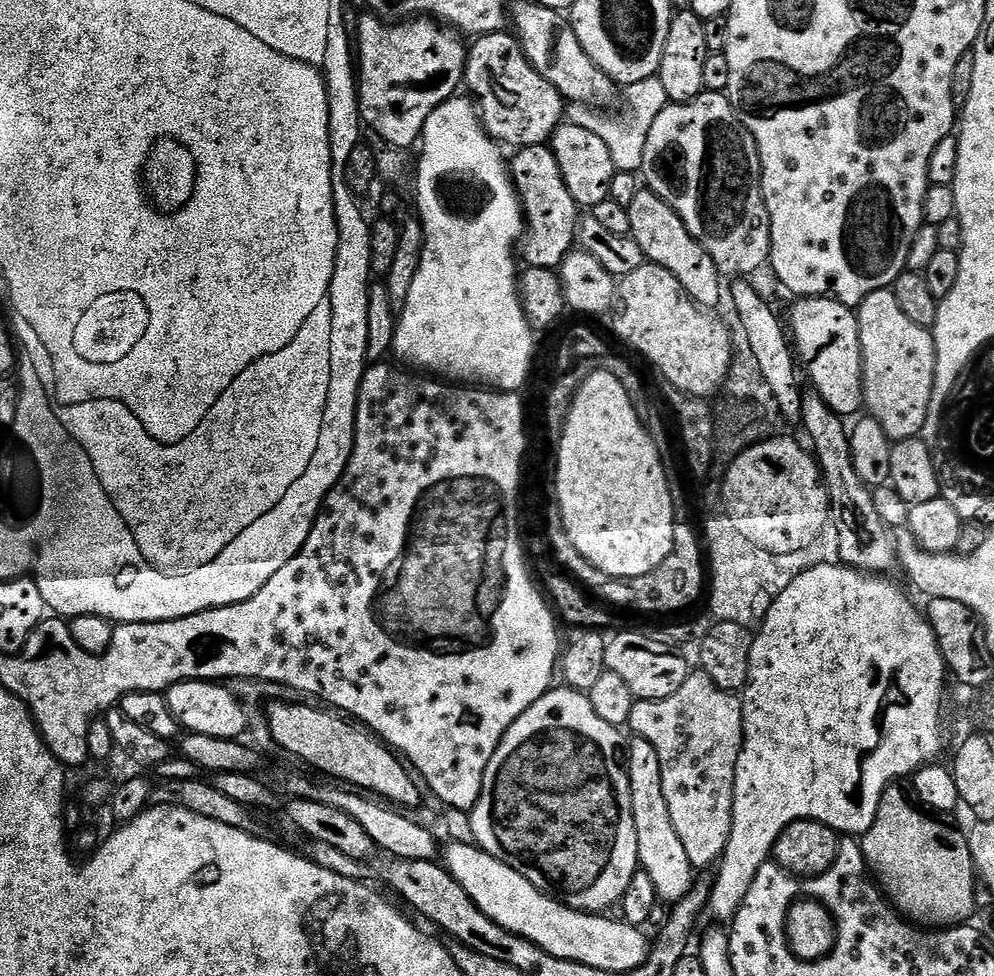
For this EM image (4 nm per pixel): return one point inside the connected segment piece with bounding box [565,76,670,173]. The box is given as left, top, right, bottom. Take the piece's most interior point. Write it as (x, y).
(626, 139)

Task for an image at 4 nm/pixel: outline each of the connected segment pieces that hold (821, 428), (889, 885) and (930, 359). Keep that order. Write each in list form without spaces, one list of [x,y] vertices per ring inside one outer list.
[[[819,394],[805,395],[802,399],[800,420],[812,439],[811,451],[817,464],[820,465],[820,475],[824,478],[824,486],[828,490],[830,501],[830,516],[836,520],[836,548],[840,551],[839,563],[858,568],[861,572],[873,574],[891,573],[891,568],[898,558],[897,545],[891,540],[889,529],[885,527],[882,518],[874,510],[872,498],[873,489],[858,478],[858,470],[854,470],[854,462],[850,454],[850,432],[845,421],[826,406]]]
[[[893,786],[887,788],[882,794],[878,802],[878,814],[870,830],[862,837],[864,861],[867,862],[871,875],[878,881],[883,895],[891,901],[896,911],[907,917],[909,921],[920,926],[927,926],[932,930],[967,925],[971,921],[968,919],[971,916],[973,919],[977,915],[976,890],[978,887],[976,863],[972,861],[968,837],[963,831],[959,832],[958,829],[943,824],[940,821],[943,819],[921,810],[910,799],[909,793],[905,792],[900,789],[900,786]]]
[[[891,288],[874,290],[855,309],[860,335],[860,349],[864,363],[864,403],[867,411],[886,430],[889,440],[911,440],[919,437],[926,422],[927,407],[930,406],[931,391],[937,388],[934,382],[936,369],[936,347],[931,331],[916,323],[910,322],[906,314],[898,306],[898,298],[894,298]]]

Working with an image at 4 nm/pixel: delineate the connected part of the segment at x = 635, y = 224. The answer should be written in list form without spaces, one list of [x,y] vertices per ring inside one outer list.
[[[637,190],[634,202],[630,202],[628,207],[628,213],[631,237],[638,242],[638,246],[642,246],[645,261],[670,270],[670,274],[678,278],[684,293],[701,308],[716,310],[720,304],[722,274],[714,258],[710,258],[710,254],[706,254],[704,247],[694,239],[690,230],[686,230],[682,218],[678,218],[676,211],[665,200],[658,198],[658,194]]]

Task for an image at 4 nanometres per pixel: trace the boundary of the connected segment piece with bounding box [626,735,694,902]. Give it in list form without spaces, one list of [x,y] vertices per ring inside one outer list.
[[[638,735],[631,737],[632,741],[626,744],[626,767],[628,781],[630,782],[630,806],[634,814],[634,830],[638,834],[638,854],[640,855],[640,868],[650,874],[650,882],[654,882],[654,890],[661,901],[675,902],[692,888],[694,869],[690,858],[686,858],[686,849],[678,834],[674,834],[674,822],[670,822],[670,806],[666,806],[666,798],[662,794],[662,762],[658,762],[658,750],[646,742],[646,738]]]

